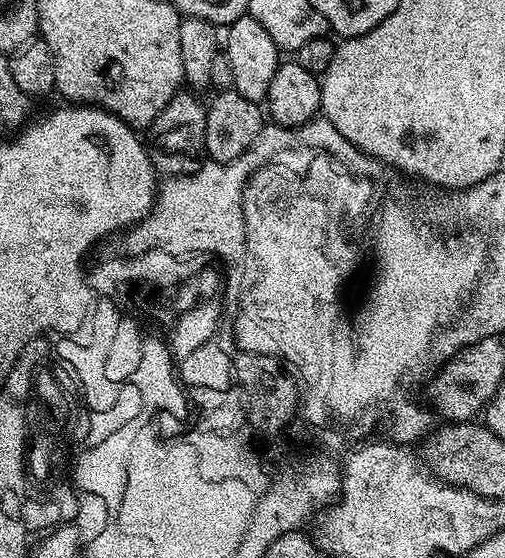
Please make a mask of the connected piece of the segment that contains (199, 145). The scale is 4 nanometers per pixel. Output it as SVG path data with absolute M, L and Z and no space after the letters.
M188 89L176 92L175 97L154 117L154 121L146 128L146 146L152 164L156 166L157 172L164 177L184 176L195 173L201 167L206 152L204 142L206 141L206 113L208 112L205 100L200 100L199 94Z

